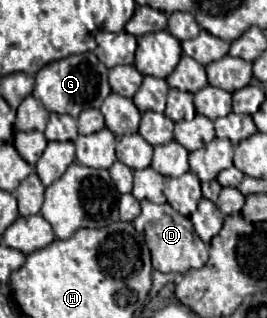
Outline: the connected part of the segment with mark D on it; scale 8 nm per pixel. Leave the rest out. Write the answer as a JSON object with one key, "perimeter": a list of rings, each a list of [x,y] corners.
{"perimeter":[[[142,201],[142,213],[132,221],[136,231],[144,237],[150,253],[152,253],[152,267],[162,271],[162,273],[186,273],[188,269],[202,267],[208,261],[207,243],[200,241],[196,237],[196,231],[190,223],[188,217],[180,215],[174,211],[168,203],[152,203],[152,201]]]}

